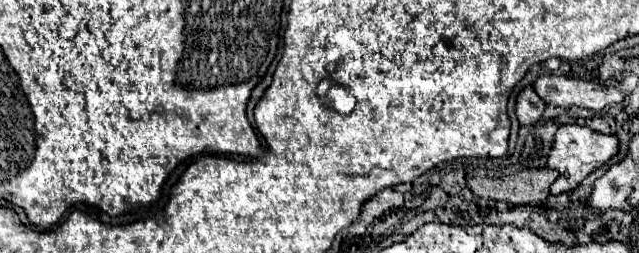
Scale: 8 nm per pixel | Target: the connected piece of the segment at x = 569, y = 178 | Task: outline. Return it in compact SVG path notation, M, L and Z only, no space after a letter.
M563 125L563 127L559 127L559 131L555 135L553 149L549 153L549 161L547 161L549 169L559 171L559 179L551 185L551 193L559 195L559 193L565 193L565 191L573 191L591 171L595 171L597 167L609 163L609 159L617 151L619 151L617 135L597 133L593 129L579 127L579 125Z

